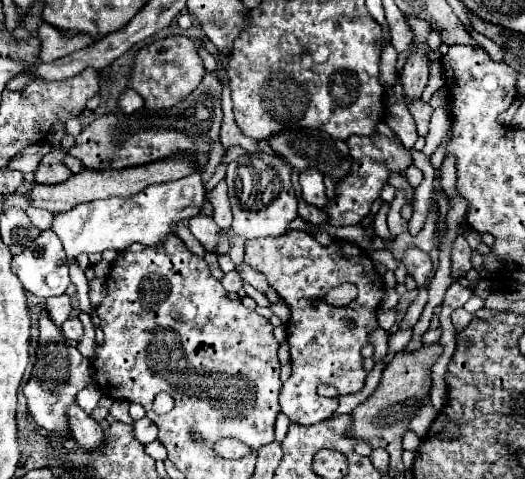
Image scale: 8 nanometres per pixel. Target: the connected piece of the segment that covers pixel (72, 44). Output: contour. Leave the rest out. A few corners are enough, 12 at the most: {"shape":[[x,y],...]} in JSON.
{"shape":[[47,22],[37,36],[41,62],[87,48],[97,42],[81,32],[67,36]]}

